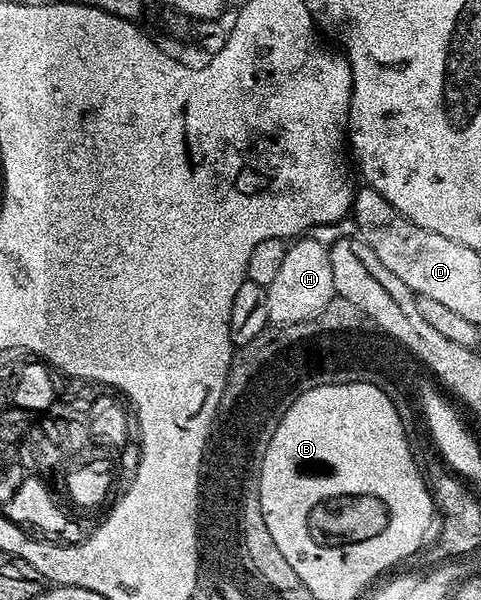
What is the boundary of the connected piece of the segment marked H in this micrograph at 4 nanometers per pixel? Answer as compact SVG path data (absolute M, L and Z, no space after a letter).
M302 236L293 241L285 252L284 261L278 269L278 273L272 280L272 284L266 287L268 296L268 316L270 326L295 326L301 322L312 322L324 308L335 298L334 285L332 284L332 260L327 245L310 238L314 236Z

